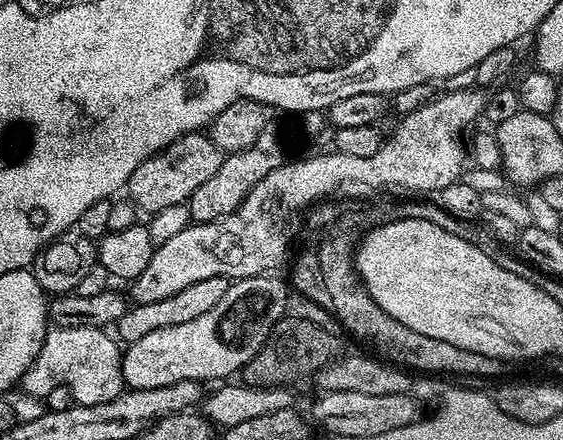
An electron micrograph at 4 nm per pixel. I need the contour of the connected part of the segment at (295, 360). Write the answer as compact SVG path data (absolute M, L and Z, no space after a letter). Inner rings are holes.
M299 299L285 313L270 326L271 334L264 339L263 346L255 354L252 352L246 365L242 366L241 377L246 384L264 388L291 387L294 381L314 378L321 367L344 352L345 330L330 308Z

